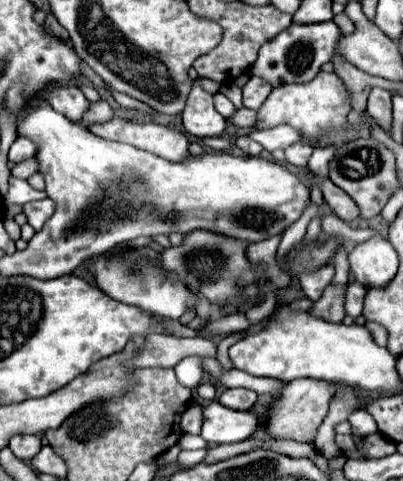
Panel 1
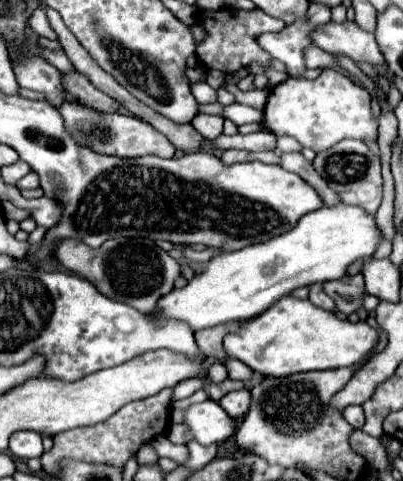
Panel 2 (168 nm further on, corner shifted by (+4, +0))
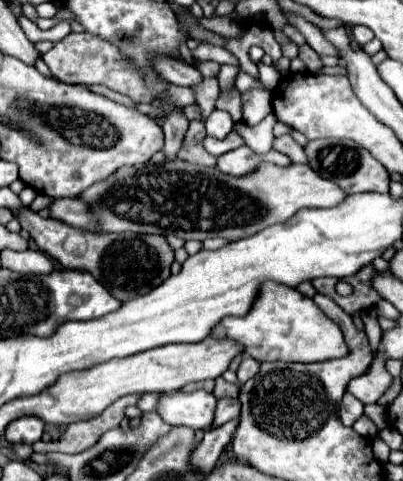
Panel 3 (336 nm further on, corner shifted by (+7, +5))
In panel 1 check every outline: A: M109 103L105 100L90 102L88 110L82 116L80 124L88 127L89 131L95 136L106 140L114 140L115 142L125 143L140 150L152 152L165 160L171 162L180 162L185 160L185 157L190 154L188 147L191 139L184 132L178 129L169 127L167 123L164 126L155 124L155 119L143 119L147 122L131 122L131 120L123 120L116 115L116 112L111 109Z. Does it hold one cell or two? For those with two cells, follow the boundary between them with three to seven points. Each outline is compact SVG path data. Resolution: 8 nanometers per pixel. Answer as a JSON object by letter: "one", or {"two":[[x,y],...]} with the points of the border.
{"A":{"two":[[115,115],[104,122],[90,123],[88,126]]}}

